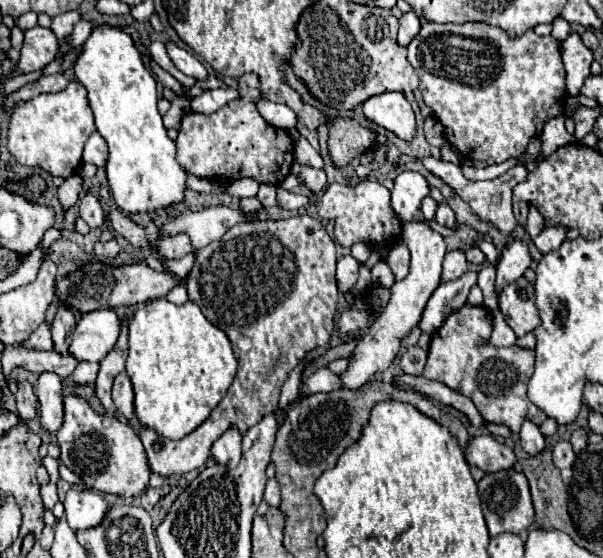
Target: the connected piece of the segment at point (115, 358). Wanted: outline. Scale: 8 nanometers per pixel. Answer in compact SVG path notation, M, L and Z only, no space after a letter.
M121 318L119 340L117 340L115 348L101 360L101 368L99 368L97 382L95 382L101 404L105 406L107 414L113 414L113 416L117 416L117 410L111 400L111 384L113 384L115 376L125 370L125 358L127 358L127 318Z

